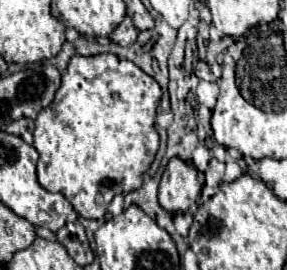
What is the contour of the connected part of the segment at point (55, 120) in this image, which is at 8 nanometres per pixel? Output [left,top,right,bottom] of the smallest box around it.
[33,53,161,219]

